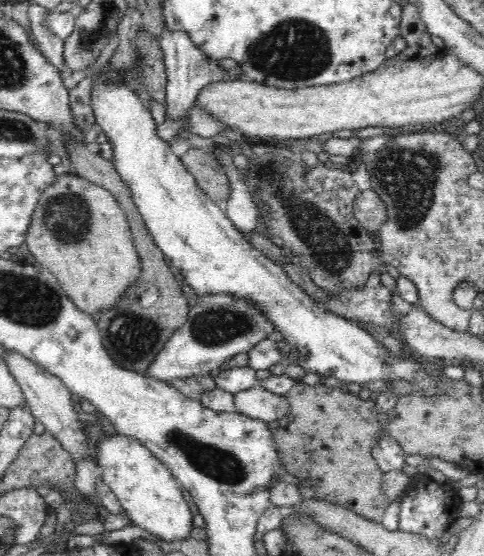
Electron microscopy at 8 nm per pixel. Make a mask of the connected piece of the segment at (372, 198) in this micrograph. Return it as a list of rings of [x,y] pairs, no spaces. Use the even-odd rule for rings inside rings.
[[[368,188],[354,199],[354,208],[359,223],[377,239],[380,229],[388,220],[387,208],[381,196]]]

